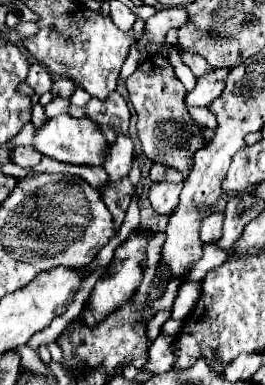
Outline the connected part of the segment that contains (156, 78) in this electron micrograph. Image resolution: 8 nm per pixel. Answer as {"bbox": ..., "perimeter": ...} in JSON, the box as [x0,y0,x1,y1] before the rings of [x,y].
{"bbox":[125,56,207,178],"perimeter":[[[153,56],[151,60],[139,64],[139,68],[125,80],[125,84],[129,100],[137,112],[137,134],[143,146],[143,154],[153,164],[179,170],[183,178],[187,178],[187,174],[191,172],[195,150],[207,146],[207,140],[201,134],[203,126],[199,124],[197,134],[197,124],[191,120],[187,108],[183,106],[185,86],[181,84],[181,80],[177,80],[169,60],[163,56]]]}

